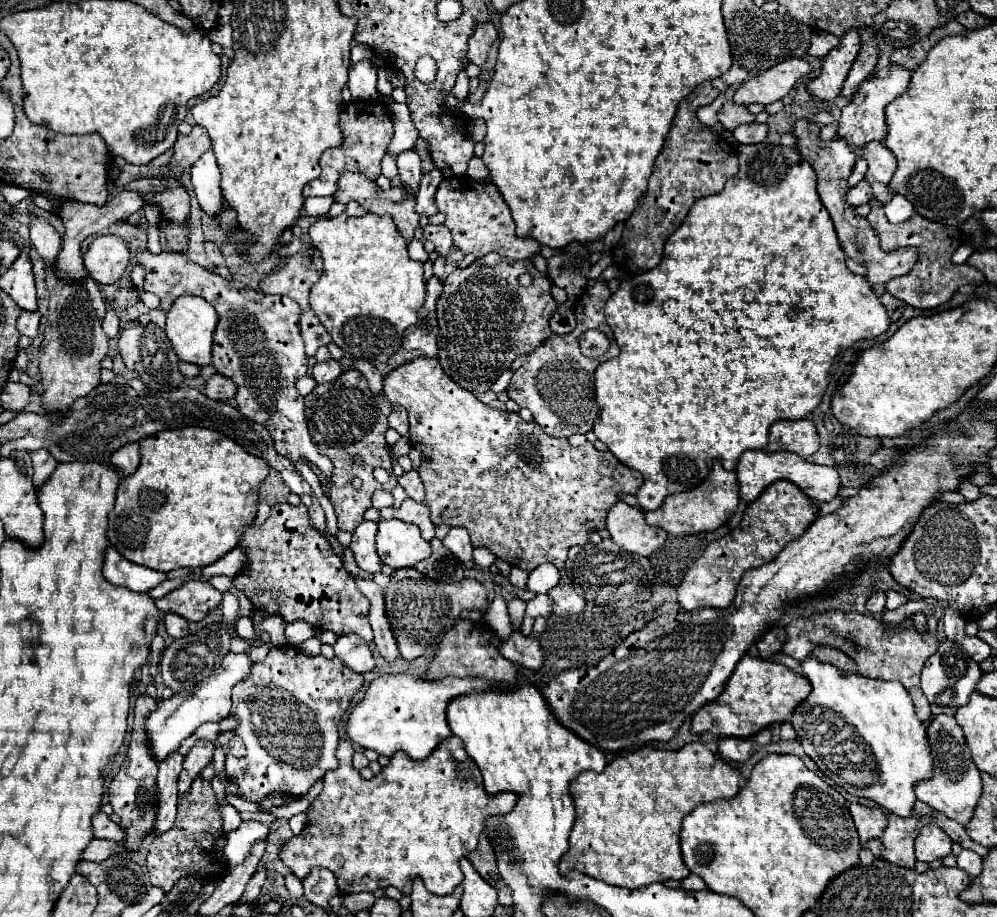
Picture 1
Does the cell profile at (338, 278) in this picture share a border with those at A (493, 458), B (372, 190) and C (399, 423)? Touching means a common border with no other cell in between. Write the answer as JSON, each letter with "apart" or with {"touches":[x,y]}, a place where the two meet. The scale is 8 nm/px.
{"A":{"touches":[391,370]},"B":{"touches":[394,224]},"C":"apart"}

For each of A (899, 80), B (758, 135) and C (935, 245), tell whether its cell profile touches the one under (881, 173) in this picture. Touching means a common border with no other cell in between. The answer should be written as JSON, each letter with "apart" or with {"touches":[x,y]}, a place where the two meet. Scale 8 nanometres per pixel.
{"A":{"touches":[869,142]},"B":"apart","C":{"touches":[878,201]}}

